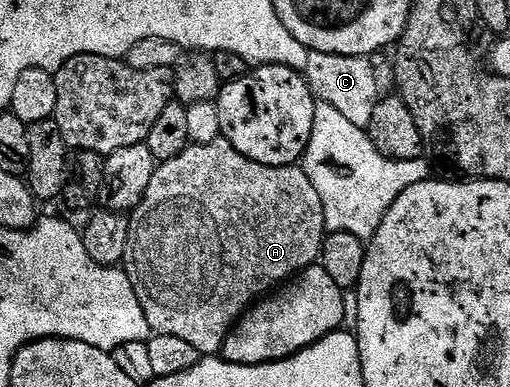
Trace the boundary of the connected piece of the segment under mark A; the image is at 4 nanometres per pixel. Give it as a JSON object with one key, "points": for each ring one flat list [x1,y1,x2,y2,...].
{"points":[[222,135,213,143,190,144,185,151,181,151,181,155,177,155,177,159,162,162,156,168,153,179,149,179,149,187,139,206,130,214,129,220,129,247,123,256,123,265,129,275,129,283,133,283,133,291,137,291,141,311,145,311,145,319,149,319,152,334,174,335,184,343,197,347,200,355,218,354,225,339,234,329,235,322,240,320,256,301,280,288,310,265,316,264,323,252,323,239,327,233,321,195,317,195,317,187,309,183,309,175,302,167,298,164,262,165,241,155,241,151,237,151,237,147,233,147,233,143,226,141]]}

